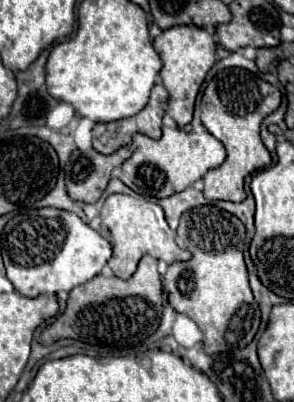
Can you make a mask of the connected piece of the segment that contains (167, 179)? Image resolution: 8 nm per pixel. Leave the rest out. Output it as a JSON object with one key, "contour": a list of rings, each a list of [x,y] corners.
{"contour":[[[197,95],[193,120],[185,127],[174,129],[164,127],[160,139],[150,139],[140,133],[134,135],[134,139],[132,139],[134,153],[130,159],[126,159],[122,163],[122,175],[120,175],[122,183],[126,183],[138,195],[162,199],[162,197],[170,197],[178,191],[184,191],[194,181],[202,179],[206,175],[206,171],[216,169],[224,163],[224,159],[226,159],[224,145],[216,137],[212,137],[201,123],[201,99],[202,96]]]}

